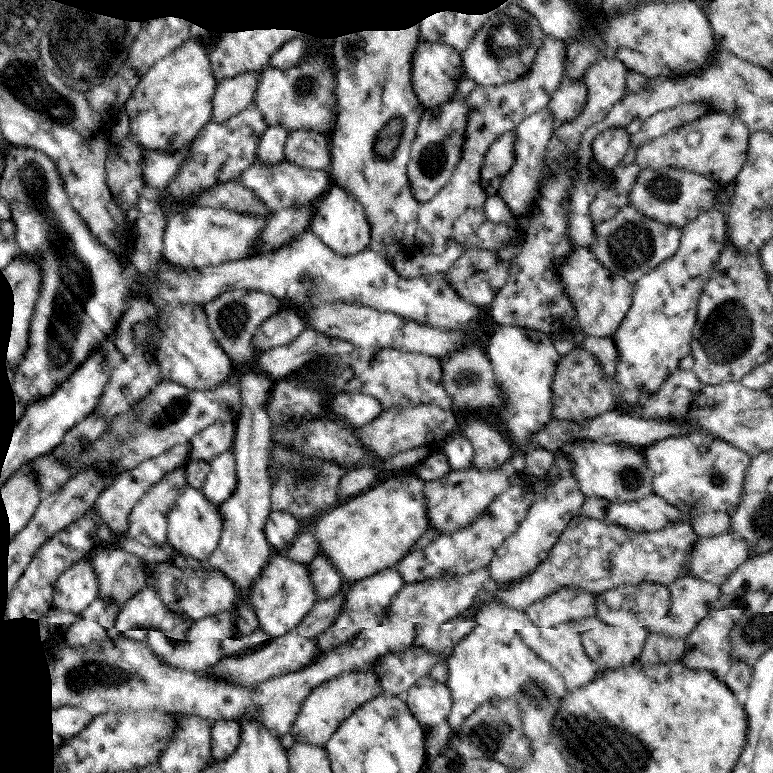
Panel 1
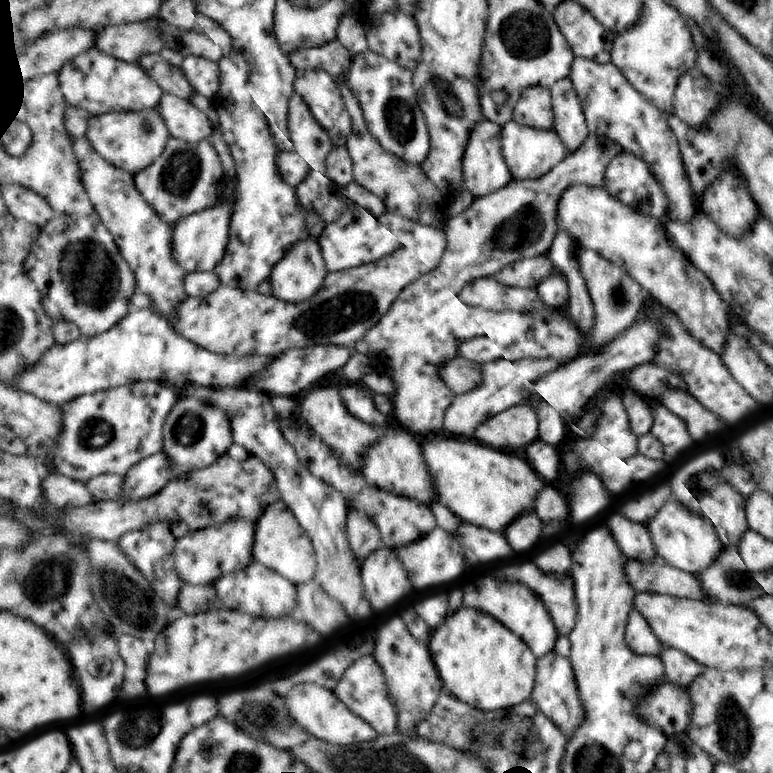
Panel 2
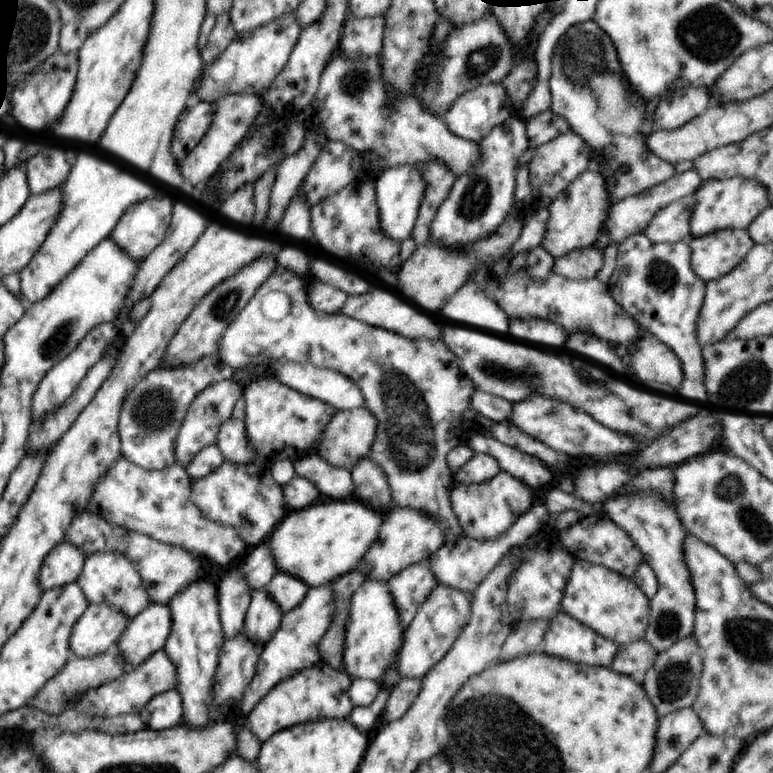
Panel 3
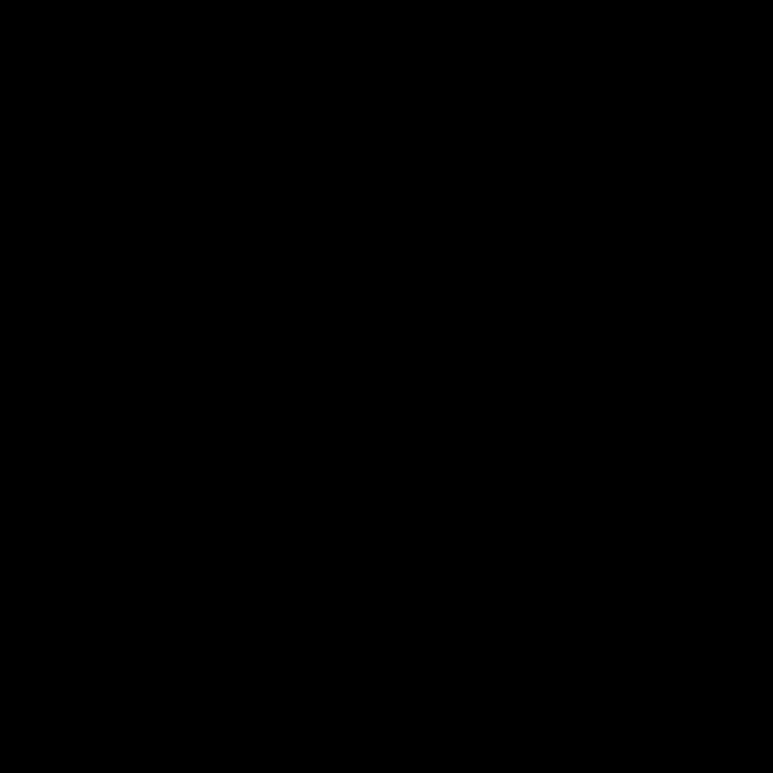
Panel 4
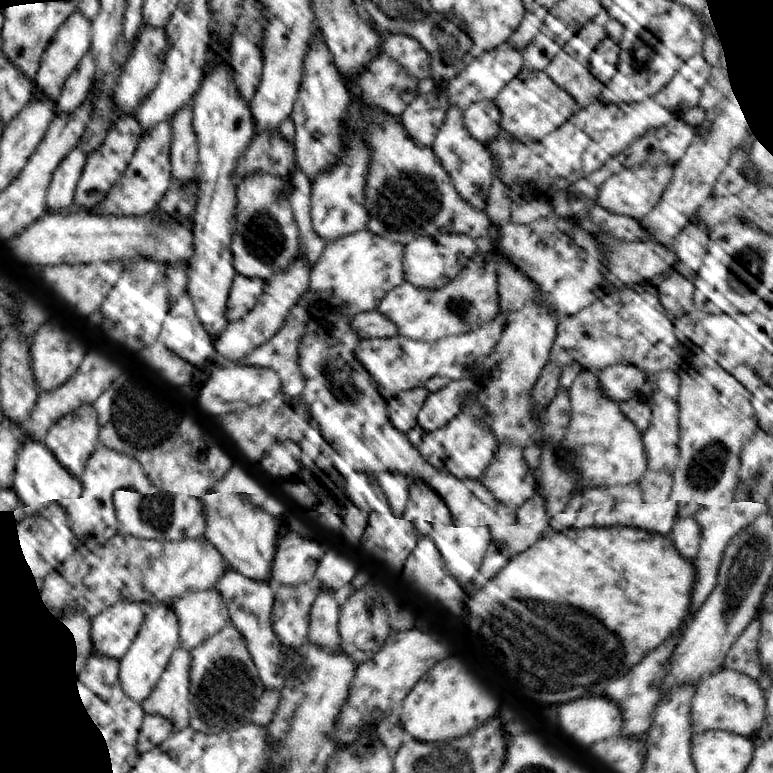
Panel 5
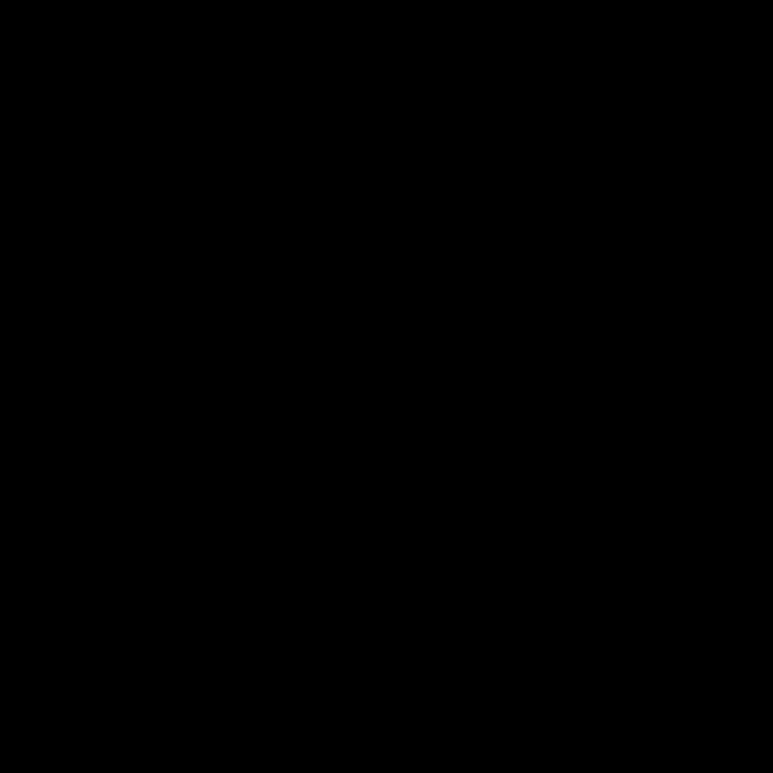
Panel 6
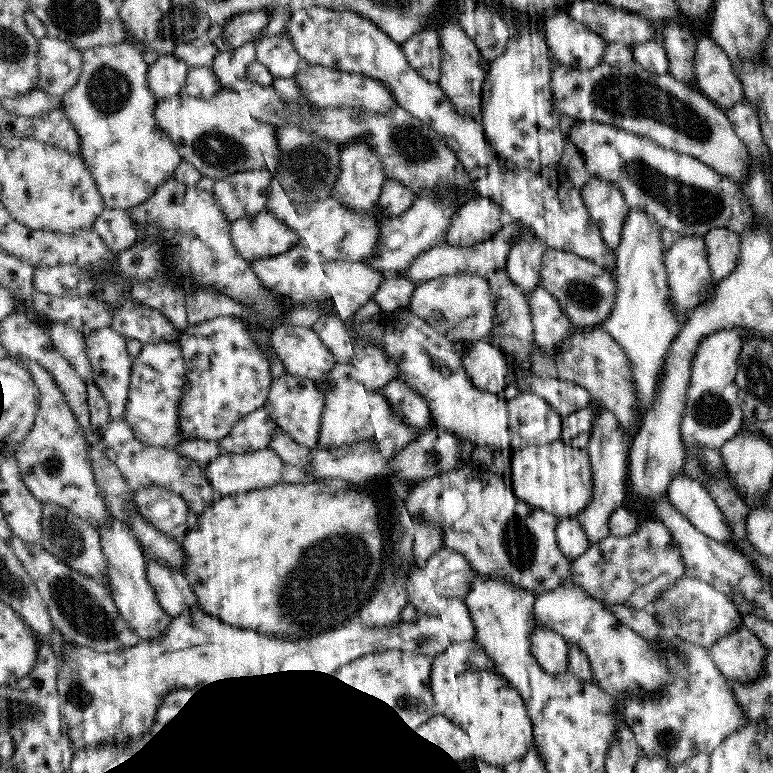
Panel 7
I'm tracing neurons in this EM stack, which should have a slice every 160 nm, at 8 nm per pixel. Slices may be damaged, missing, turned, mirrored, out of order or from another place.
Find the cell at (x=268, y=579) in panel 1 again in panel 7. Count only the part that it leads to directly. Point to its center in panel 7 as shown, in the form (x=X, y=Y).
(x=548, y=649)

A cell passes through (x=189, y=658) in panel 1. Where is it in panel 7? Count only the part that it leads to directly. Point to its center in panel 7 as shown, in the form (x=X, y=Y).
(x=739, y=656)

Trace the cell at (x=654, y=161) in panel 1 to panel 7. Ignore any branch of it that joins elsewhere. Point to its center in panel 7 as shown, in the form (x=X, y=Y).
(x=110, y=110)

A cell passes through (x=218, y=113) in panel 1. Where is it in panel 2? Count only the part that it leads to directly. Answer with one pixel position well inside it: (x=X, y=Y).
(x=587, y=39)

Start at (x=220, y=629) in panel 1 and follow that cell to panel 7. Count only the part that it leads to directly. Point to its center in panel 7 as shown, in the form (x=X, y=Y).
(x=690, y=610)

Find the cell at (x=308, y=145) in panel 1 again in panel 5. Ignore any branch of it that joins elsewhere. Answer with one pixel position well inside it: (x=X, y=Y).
(x=142, y=185)

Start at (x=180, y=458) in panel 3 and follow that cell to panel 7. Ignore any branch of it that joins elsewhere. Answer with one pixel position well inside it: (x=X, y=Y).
(x=585, y=292)

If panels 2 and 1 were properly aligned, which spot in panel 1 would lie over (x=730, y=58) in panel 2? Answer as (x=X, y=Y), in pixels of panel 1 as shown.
(x=104, y=119)

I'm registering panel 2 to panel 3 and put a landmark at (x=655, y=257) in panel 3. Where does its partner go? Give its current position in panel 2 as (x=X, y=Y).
(x=182, y=150)

